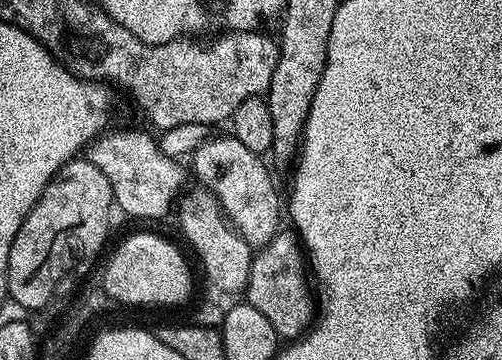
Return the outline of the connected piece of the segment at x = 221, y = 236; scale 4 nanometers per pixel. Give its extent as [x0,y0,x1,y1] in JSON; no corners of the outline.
[175,190,254,291]

